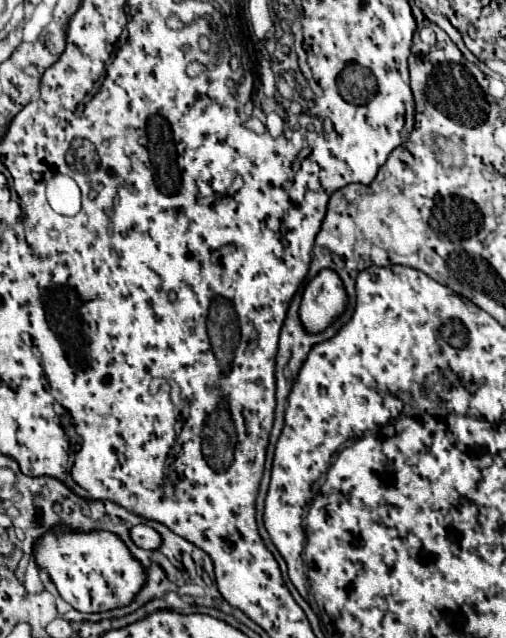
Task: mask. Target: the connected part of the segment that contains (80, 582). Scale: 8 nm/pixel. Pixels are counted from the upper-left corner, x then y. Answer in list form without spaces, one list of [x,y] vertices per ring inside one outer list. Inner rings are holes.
[[[56,527],[52,533],[44,535],[36,543],[34,551],[36,551],[36,563],[44,565],[50,579],[56,583],[60,597],[66,603],[70,603],[74,609],[84,611],[84,613],[106,611],[106,609],[128,605],[146,581],[142,565],[130,555],[130,551],[124,547],[124,543],[114,533],[108,533],[108,531],[100,531],[100,533],[70,531],[70,533],[66,533],[60,527]],[[76,561],[80,561],[82,567],[76,565],[72,569],[70,563],[76,563]]]

